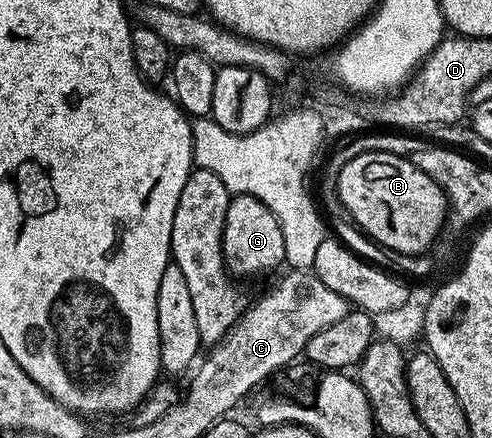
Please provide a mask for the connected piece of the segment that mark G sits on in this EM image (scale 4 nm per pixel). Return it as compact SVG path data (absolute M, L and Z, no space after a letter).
M233 195L228 201L224 233L220 239L220 249L224 255L224 267L233 277L260 276L272 272L279 264L285 263L286 242L278 218L258 198Z

